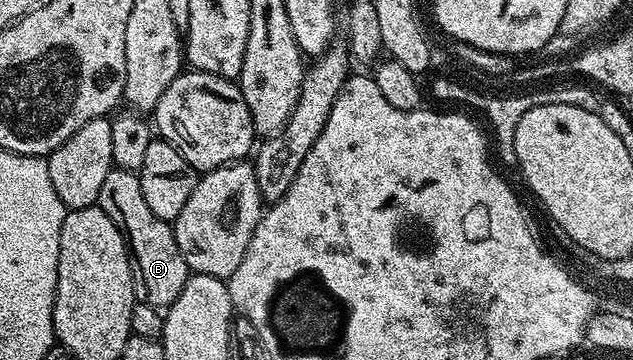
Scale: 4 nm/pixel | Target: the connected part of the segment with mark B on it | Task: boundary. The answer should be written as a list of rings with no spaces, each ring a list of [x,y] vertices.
[[[114,167],[107,179],[103,179],[96,205],[125,236],[125,243],[129,247],[129,262],[133,268],[134,298],[142,305],[172,305],[189,282],[191,271],[183,259],[183,251],[179,251],[179,243],[175,243],[172,224],[159,219],[159,215],[147,207],[140,176],[134,170]]]

